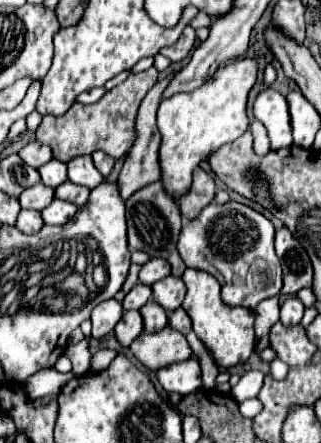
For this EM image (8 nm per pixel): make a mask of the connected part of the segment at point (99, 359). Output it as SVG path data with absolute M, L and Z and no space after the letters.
M111 348L97 350L97 352L91 356L91 370L95 370L95 372L105 370L105 368L111 364L111 360L113 360L115 356L117 356L117 352L111 350Z

